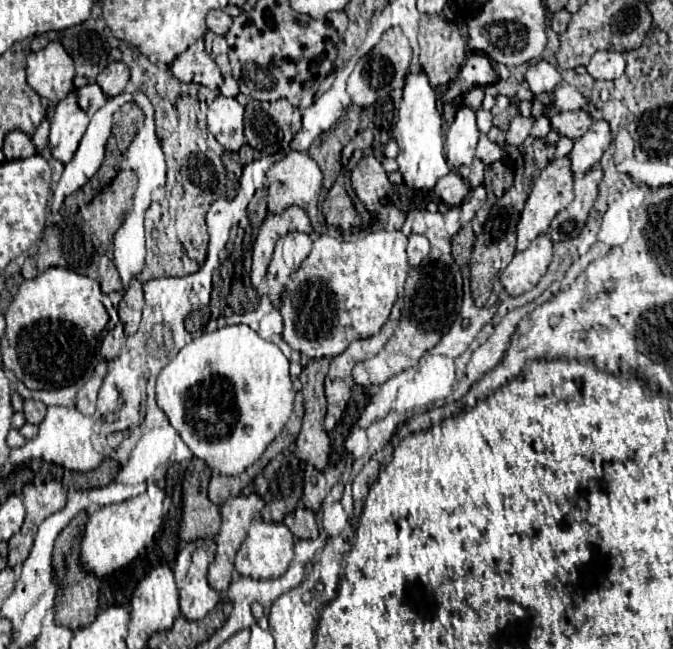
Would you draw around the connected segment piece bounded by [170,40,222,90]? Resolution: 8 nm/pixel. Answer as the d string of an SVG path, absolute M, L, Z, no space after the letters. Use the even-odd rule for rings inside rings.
M196 40L186 52L182 52L170 64L170 72L180 82L196 82L212 90L218 90L222 82L222 74L216 62L204 50L204 40Z

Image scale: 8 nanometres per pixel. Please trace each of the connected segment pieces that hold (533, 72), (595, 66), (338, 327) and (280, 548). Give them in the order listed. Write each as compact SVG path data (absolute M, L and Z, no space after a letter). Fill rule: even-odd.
M538 60L534 64L530 64L530 68L524 74L526 82L530 84L530 90L534 96L542 94L542 92L552 92L558 82L560 82L560 72L556 66L552 66L546 60Z
M596 52L586 66L588 74L596 80L614 80L624 74L626 60L620 52Z
M400 230L370 231L356 242L332 236L316 238L310 256L302 262L300 270L294 272L284 294L284 302L280 306L284 318L282 338L294 350L306 354L308 358L334 358L342 354L350 342L378 334L380 328L386 324L394 302L402 296L404 282L410 272L406 244L408 238Z
M254 518L248 536L236 554L234 566L242 576L250 576L256 580L278 578L282 576L282 572L286 572L292 560L292 550L294 550L294 536L282 522L264 522L262 518Z

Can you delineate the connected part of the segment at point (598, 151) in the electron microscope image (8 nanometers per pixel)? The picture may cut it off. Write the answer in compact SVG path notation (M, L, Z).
M598 120L582 138L574 142L574 148L570 152L572 160L572 172L574 174L584 174L588 172L594 164L600 162L604 150L610 146L612 136L610 136L610 126L606 120Z

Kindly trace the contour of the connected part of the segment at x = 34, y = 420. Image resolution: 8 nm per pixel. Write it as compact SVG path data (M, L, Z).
M24 400L24 416L30 424L40 424L42 416L46 416L46 406L38 400Z

